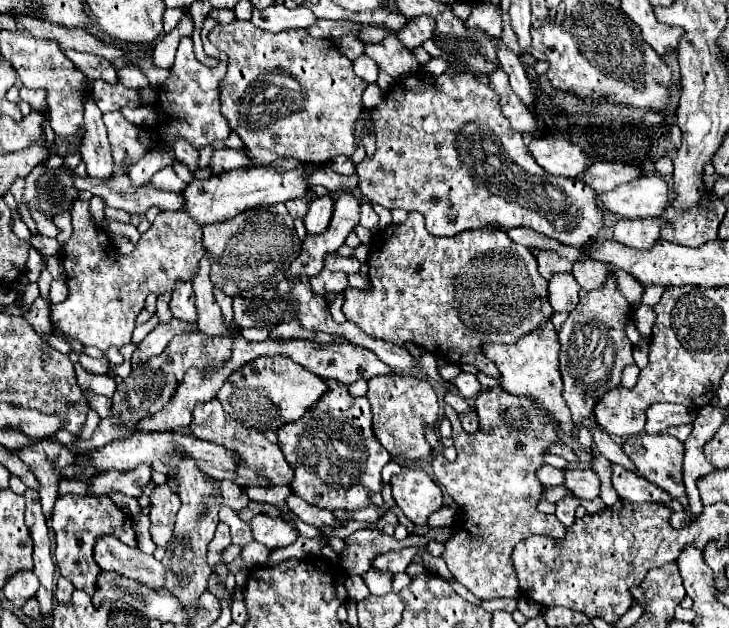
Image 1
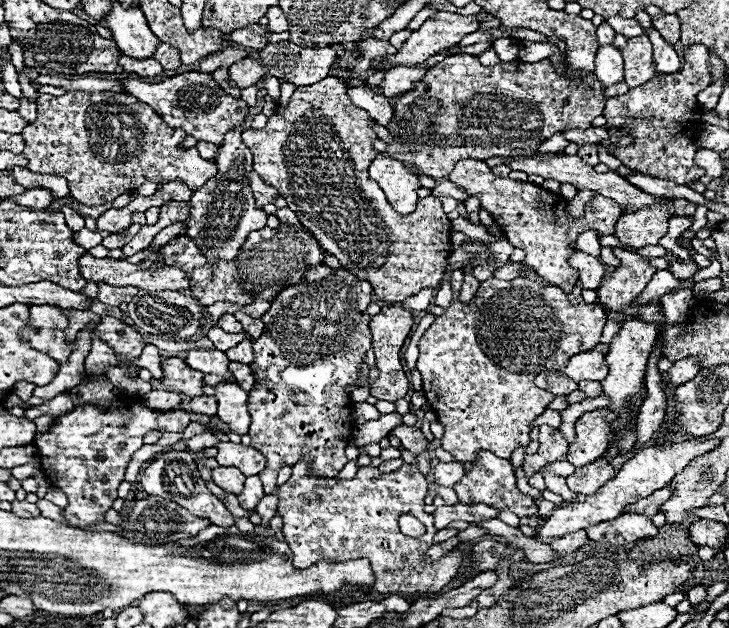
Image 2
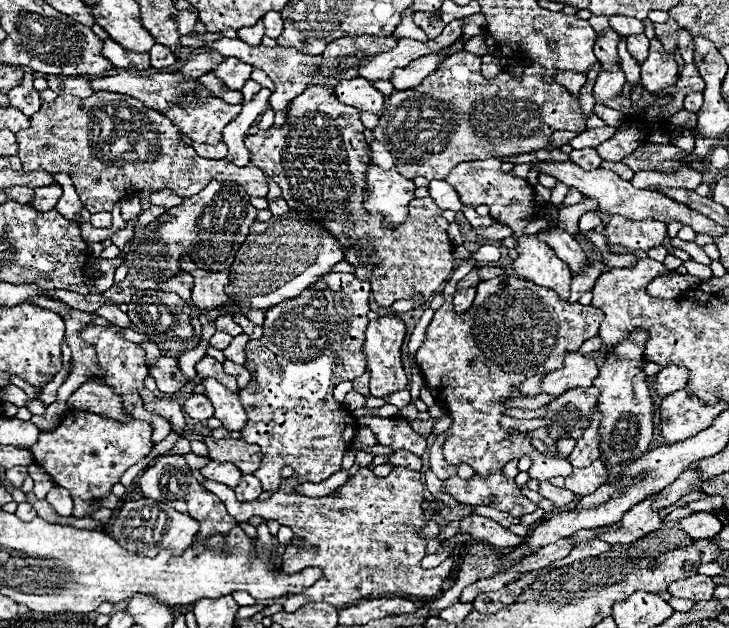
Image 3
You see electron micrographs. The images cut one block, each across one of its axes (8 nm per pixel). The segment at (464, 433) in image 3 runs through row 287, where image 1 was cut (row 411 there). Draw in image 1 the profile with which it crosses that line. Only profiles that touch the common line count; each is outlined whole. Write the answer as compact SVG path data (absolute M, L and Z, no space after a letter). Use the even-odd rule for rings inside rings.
M500 386L478 394L476 412L480 428L476 434L464 432L452 406L446 406L444 412L452 424L452 440L458 458L448 462L442 456L434 456L432 470L438 484L460 506L460 520L452 526L454 538L446 542L442 558L452 576L476 598L518 598L520 588L516 586L516 570L512 566L516 544L534 534L554 540L560 540L566 534L566 526L556 518L556 514L540 514L536 510L544 486L538 482L534 472L544 464L542 456L548 446L558 442L558 424L538 410L532 400L512 396Z

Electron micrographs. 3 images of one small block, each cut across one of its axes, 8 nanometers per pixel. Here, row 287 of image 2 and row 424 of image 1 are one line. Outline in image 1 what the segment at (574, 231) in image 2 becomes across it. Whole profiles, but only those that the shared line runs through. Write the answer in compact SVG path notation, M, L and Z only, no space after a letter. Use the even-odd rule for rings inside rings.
M546 322L540 330L520 338L516 344L506 346L506 344L486 344L484 354L496 364L500 370L500 386L508 394L516 396L526 396L538 402L540 410L544 410L560 428L560 432L570 438L572 436L572 416L570 410L562 398L562 378L558 372L558 336L556 330L550 322Z

